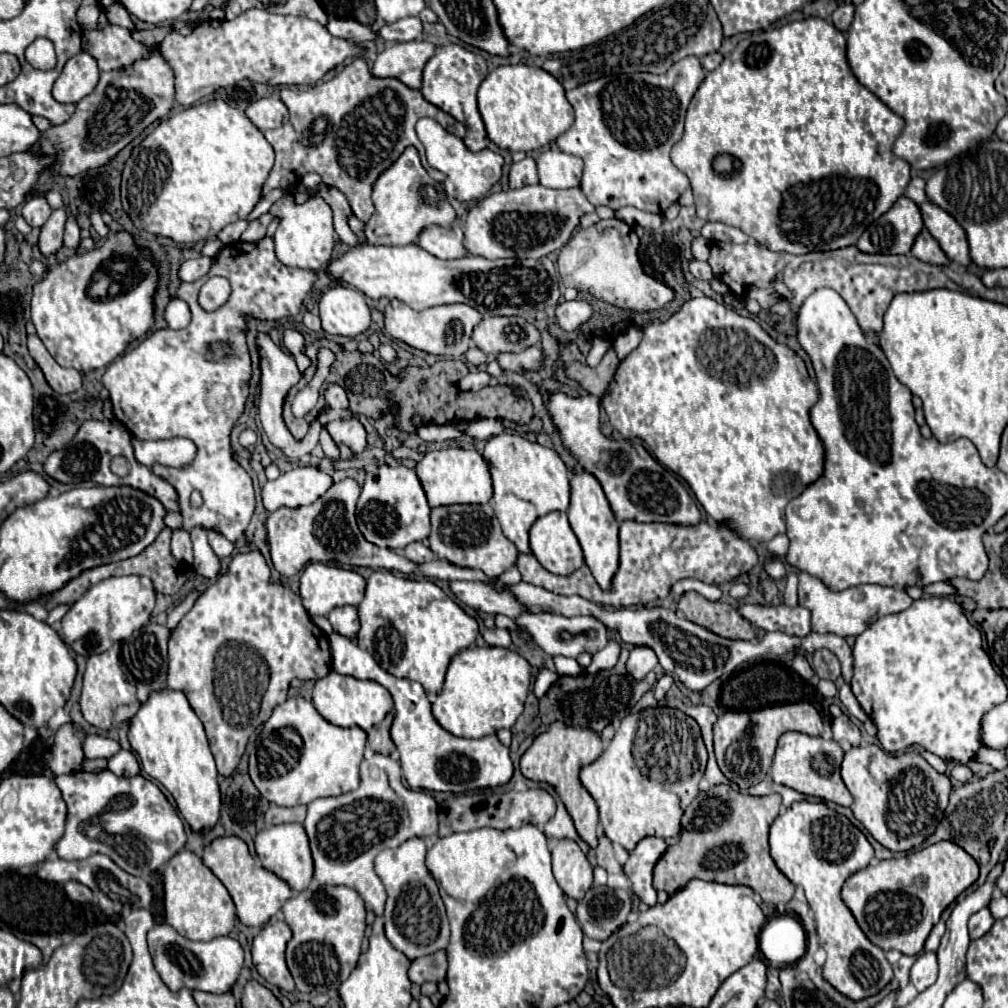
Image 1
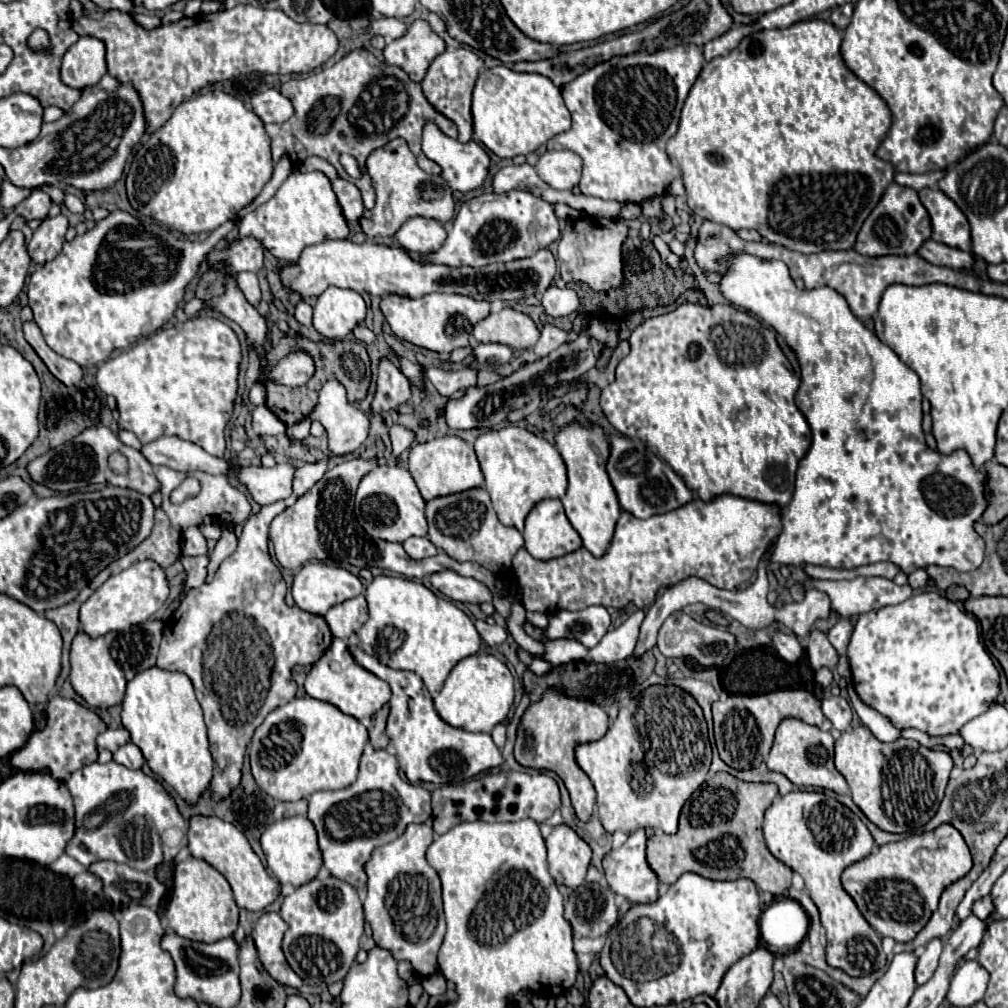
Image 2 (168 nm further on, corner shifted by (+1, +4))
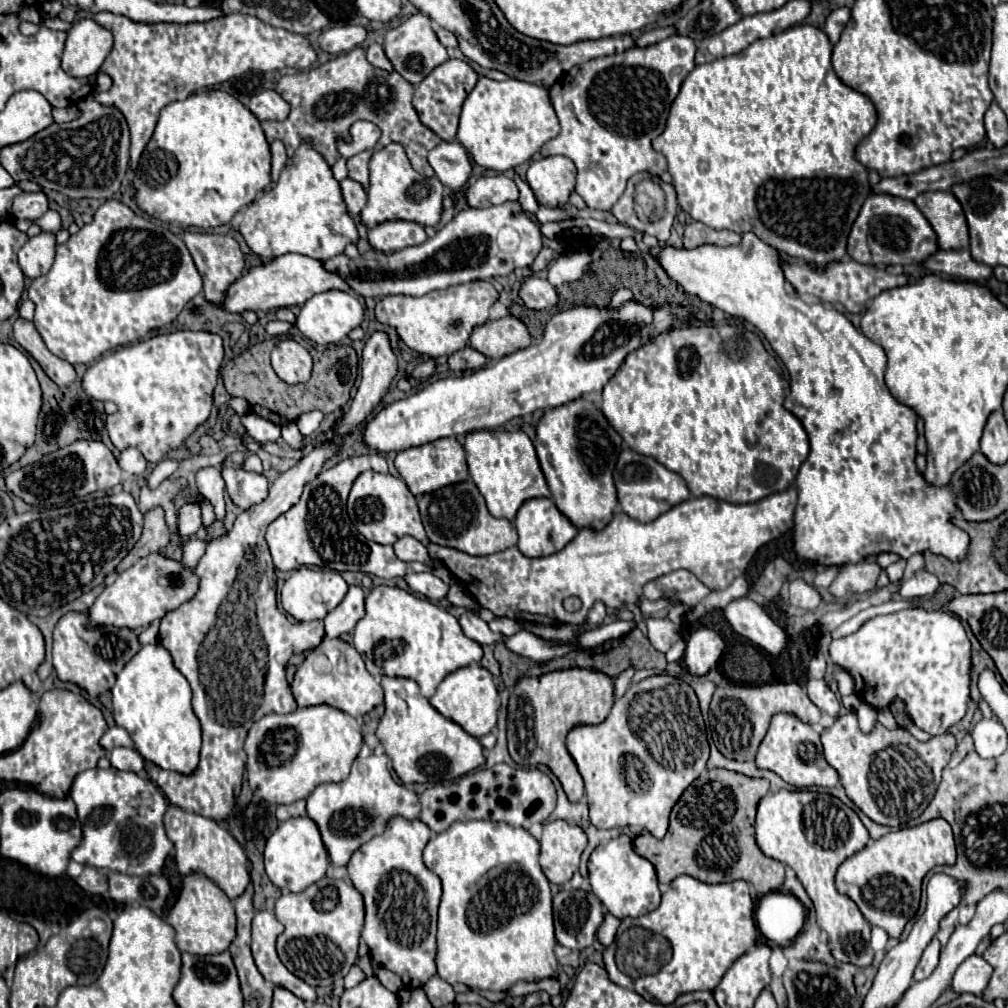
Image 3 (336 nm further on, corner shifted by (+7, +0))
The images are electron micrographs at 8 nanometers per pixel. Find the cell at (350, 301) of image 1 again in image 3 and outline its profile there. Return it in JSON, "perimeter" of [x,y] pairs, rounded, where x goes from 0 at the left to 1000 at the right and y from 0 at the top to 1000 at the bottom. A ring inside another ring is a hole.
{"perimeter":[[[323,289],[323,291],[312,293],[300,303],[298,311],[294,313],[294,324],[308,338],[315,342],[325,342],[325,340],[337,340],[349,326],[357,324],[359,316],[361,316],[361,307],[355,295],[343,289]]]}

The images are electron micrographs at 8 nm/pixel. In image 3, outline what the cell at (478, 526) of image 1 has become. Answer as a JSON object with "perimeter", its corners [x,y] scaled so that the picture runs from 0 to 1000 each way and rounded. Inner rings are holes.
{"perimeter":[[[468,475],[442,481],[435,487],[415,493],[415,503],[417,503],[417,513],[423,525],[425,537],[429,539],[450,543],[464,551],[486,551],[486,549],[494,549],[504,543],[510,543],[514,539],[510,521],[504,515],[492,515],[484,509],[480,493]]]}

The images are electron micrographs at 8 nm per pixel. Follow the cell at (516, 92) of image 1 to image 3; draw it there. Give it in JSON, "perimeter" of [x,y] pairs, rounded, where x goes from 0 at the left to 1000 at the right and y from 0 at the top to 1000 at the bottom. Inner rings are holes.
{"perimeter":[[[476,76],[460,100],[452,138],[460,144],[472,164],[490,170],[504,170],[522,162],[542,140],[552,136],[554,130],[556,122],[552,120],[542,88],[512,78],[488,80]]]}

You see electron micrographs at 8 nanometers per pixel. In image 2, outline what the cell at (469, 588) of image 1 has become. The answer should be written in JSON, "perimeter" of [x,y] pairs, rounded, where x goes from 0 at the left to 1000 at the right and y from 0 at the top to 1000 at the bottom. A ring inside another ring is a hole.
{"perimeter":[[[438,566],[427,570],[427,578],[444,594],[456,598],[488,598],[488,588],[476,576],[468,572],[458,572],[450,566]]]}

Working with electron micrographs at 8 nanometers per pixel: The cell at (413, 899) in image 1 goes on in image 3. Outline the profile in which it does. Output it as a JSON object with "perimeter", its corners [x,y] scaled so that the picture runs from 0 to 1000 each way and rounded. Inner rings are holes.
{"perimeter":[[[389,811],[381,822],[379,828],[369,830],[365,836],[357,838],[347,856],[343,858],[347,874],[357,882],[363,898],[363,916],[359,924],[359,932],[367,941],[367,949],[381,961],[391,963],[401,979],[405,981],[415,981],[421,979],[421,975],[433,967],[433,910],[435,910],[435,896],[438,888],[437,880],[437,870],[429,866],[421,854],[419,854],[419,844],[423,836],[427,834],[429,824],[423,816],[417,813],[405,814],[401,811]]]}

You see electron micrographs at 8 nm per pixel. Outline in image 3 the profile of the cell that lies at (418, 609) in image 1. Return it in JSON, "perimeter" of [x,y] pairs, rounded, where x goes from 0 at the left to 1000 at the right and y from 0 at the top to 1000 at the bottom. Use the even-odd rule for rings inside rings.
{"perimeter":[[[375,580],[363,590],[363,612],[355,616],[349,640],[371,672],[403,672],[417,680],[419,691],[429,691],[437,676],[470,656],[476,656],[478,642],[458,628],[454,614],[442,604],[417,594],[401,584]]]}

